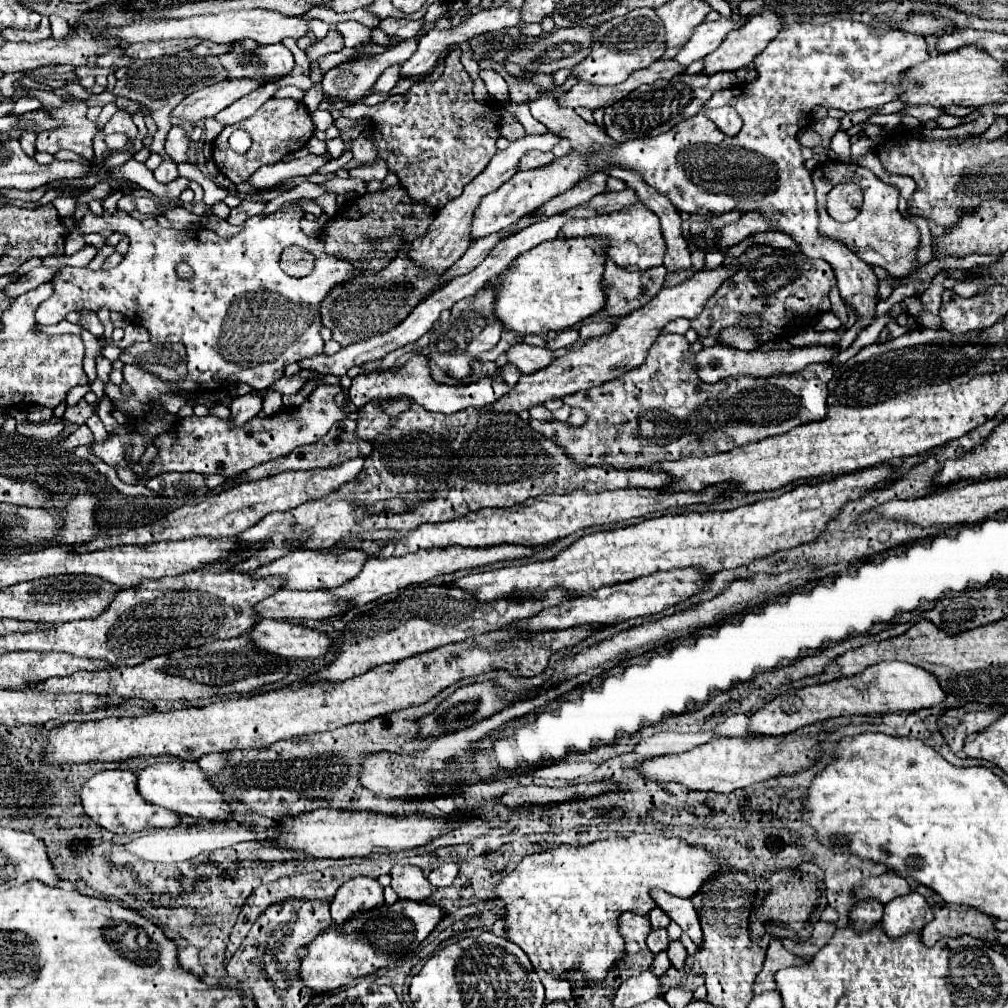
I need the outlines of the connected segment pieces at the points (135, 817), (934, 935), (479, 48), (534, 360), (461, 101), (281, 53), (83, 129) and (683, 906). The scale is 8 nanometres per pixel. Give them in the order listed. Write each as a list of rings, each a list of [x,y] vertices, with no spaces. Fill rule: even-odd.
[[[110,770],[94,774],[80,792],[84,812],[102,828],[108,828],[116,834],[132,834],[146,828],[170,828],[176,826],[180,816],[160,806],[144,802],[136,790],[136,774],[128,770]]]
[[[934,906],[934,920],[924,926],[922,942],[934,946],[936,940],[944,936],[970,934],[974,938],[984,938],[986,942],[998,944],[998,930],[994,928],[994,918],[976,908],[948,908]]]
[[[592,26],[588,28],[554,28],[550,34],[532,38],[520,32],[520,28],[502,28],[502,32],[488,32],[482,36],[474,36],[474,40],[468,40],[472,52],[474,52],[474,60],[480,62],[482,58],[490,58],[496,64],[504,66],[506,62],[514,62],[518,64],[524,72],[528,74],[552,74],[560,68],[572,68],[574,64],[578,64],[582,60],[582,56],[586,56],[590,52],[590,44],[592,44]]]
[[[514,344],[506,350],[506,358],[508,364],[514,364],[520,370],[520,374],[530,374],[548,366],[554,360],[554,354],[552,350],[544,350],[528,344]]]
[[[458,48],[448,54],[446,70],[436,82],[418,82],[408,92],[388,96],[376,106],[362,102],[348,105],[341,114],[353,120],[369,116],[376,126],[372,138],[378,146],[378,158],[386,160],[390,172],[398,174],[400,184],[414,200],[438,210],[458,196],[498,150],[498,108],[474,100],[472,78],[460,62]]]
[[[254,40],[232,44],[230,52],[218,56],[232,80],[276,80],[294,68],[292,52],[284,44],[262,46]]]
[[[64,94],[62,100],[64,104],[60,108],[40,106],[40,110],[48,112],[50,118],[60,126],[40,132],[36,140],[36,150],[50,154],[56,154],[58,150],[70,150],[90,162],[94,158],[92,138],[98,132],[98,124],[92,124],[88,120],[88,106],[84,102],[76,100],[70,94]]]
[[[654,890],[652,900],[656,902],[658,908],[662,908],[692,940],[696,946],[700,946],[702,942],[702,930],[700,930],[700,922],[698,922],[698,914],[692,906],[692,902],[688,898],[678,898],[678,896],[670,896],[668,892],[662,890]]]

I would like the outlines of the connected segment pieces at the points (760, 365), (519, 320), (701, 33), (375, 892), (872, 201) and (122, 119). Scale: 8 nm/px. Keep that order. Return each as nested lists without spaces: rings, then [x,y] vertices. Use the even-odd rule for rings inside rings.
[[[712,346],[704,348],[702,352],[696,354],[694,366],[700,370],[700,378],[704,382],[718,382],[728,376],[774,376],[774,374],[790,374],[790,372],[800,372],[812,362],[830,362],[832,356],[836,356],[828,346],[804,346],[804,348],[794,348],[792,352],[776,350],[776,352],[742,352],[734,350],[728,346]]]
[[[556,238],[520,254],[514,264],[490,284],[496,318],[508,330],[522,336],[546,336],[550,330],[562,332],[598,312],[604,306],[600,278],[606,256],[602,254],[602,246],[602,240],[594,238]]]
[[[722,18],[720,22],[702,22],[698,28],[694,28],[690,40],[682,46],[682,50],[676,54],[674,60],[678,60],[682,66],[688,66],[696,60],[702,60],[706,54],[714,52],[720,42],[726,38],[726,32],[740,28],[744,22],[734,22]]]
[[[356,876],[338,888],[330,904],[330,912],[332,912],[332,920],[336,924],[342,924],[354,912],[372,910],[382,904],[384,904],[384,896],[378,880],[368,876]]]
[[[824,162],[812,172],[814,188],[818,192],[818,214],[820,214],[820,234],[830,236],[834,240],[844,242],[850,250],[854,250],[866,264],[870,266],[882,266],[892,276],[908,276],[914,272],[914,258],[916,258],[916,246],[920,240],[918,228],[906,220],[898,210],[900,190],[896,186],[890,186],[882,182],[872,170],[858,166],[858,164],[842,164],[842,162]],[[842,182],[854,182],[864,192],[864,204],[862,212],[846,224],[836,224],[826,212],[826,194]]]
[[[120,110],[106,123],[104,133],[107,135],[114,133],[126,134],[130,140],[134,140],[138,136],[138,128],[134,126],[130,114]]]

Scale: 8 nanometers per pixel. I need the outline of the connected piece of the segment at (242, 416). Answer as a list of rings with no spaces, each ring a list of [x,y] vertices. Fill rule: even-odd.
[[[246,394],[246,396],[230,398],[228,408],[230,408],[230,424],[234,428],[238,428],[262,410],[262,396],[260,394]]]

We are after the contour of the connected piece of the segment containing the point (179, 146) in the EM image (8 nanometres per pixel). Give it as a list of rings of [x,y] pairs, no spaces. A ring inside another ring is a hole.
[[[172,126],[166,136],[166,152],[174,162],[186,162],[186,150],[188,150],[188,136],[182,128]]]

